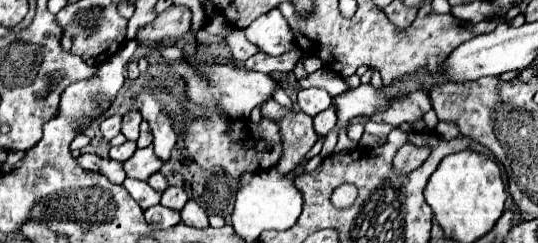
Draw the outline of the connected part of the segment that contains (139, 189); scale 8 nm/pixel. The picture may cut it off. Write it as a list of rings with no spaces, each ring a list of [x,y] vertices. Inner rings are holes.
[[[127,178],[127,180],[123,182],[123,186],[125,186],[125,190],[133,196],[133,200],[135,200],[143,210],[145,210],[145,208],[149,208],[149,206],[159,204],[159,200],[161,200],[161,194],[159,194],[159,192],[155,192],[147,182]]]

